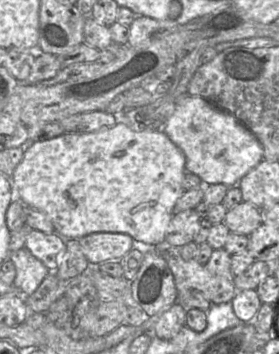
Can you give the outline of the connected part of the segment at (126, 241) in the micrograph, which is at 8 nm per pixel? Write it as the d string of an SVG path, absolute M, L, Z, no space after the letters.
M96 232L78 239L83 254L91 266L106 261L119 261L134 247L134 240L127 234Z

